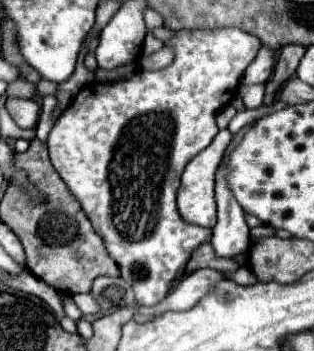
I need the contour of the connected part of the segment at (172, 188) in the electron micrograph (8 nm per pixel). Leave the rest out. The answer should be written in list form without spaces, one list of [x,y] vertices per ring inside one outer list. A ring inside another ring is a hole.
[[[215,29],[215,31],[181,31],[177,33],[169,45],[175,49],[175,61],[165,67],[165,69],[157,69],[157,71],[137,71],[129,81],[121,81],[121,83],[89,83],[85,85],[77,97],[71,101],[71,105],[67,107],[67,111],[57,119],[57,123],[53,125],[51,133],[49,133],[49,141],[47,141],[47,147],[49,147],[49,159],[55,167],[55,171],[61,175],[61,179],[67,183],[67,187],[71,189],[71,193],[77,197],[77,201],[81,203],[83,211],[87,213],[89,221],[93,223],[93,229],[99,231],[99,235],[103,237],[105,241],[105,249],[107,253],[115,259],[115,263],[119,265],[121,269],[121,277],[133,287],[135,291],[135,301],[139,305],[157,305],[171,289],[171,283],[175,281],[177,273],[187,265],[187,261],[191,259],[193,251],[197,247],[201,247],[203,243],[207,243],[211,239],[211,229],[207,227],[199,227],[199,225],[191,225],[187,221],[183,221],[179,217],[179,211],[177,211],[177,189],[179,189],[179,183],[181,183],[181,173],[185,169],[185,165],[199,153],[203,151],[211,141],[213,137],[219,133],[217,129],[217,123],[215,123],[215,117],[217,113],[223,109],[225,103],[231,103],[231,99],[235,97],[237,93],[237,85],[241,81],[241,75],[243,71],[249,67],[249,63],[257,57],[257,51],[261,47],[261,41],[251,35],[251,33],[245,33],[241,29]]]

